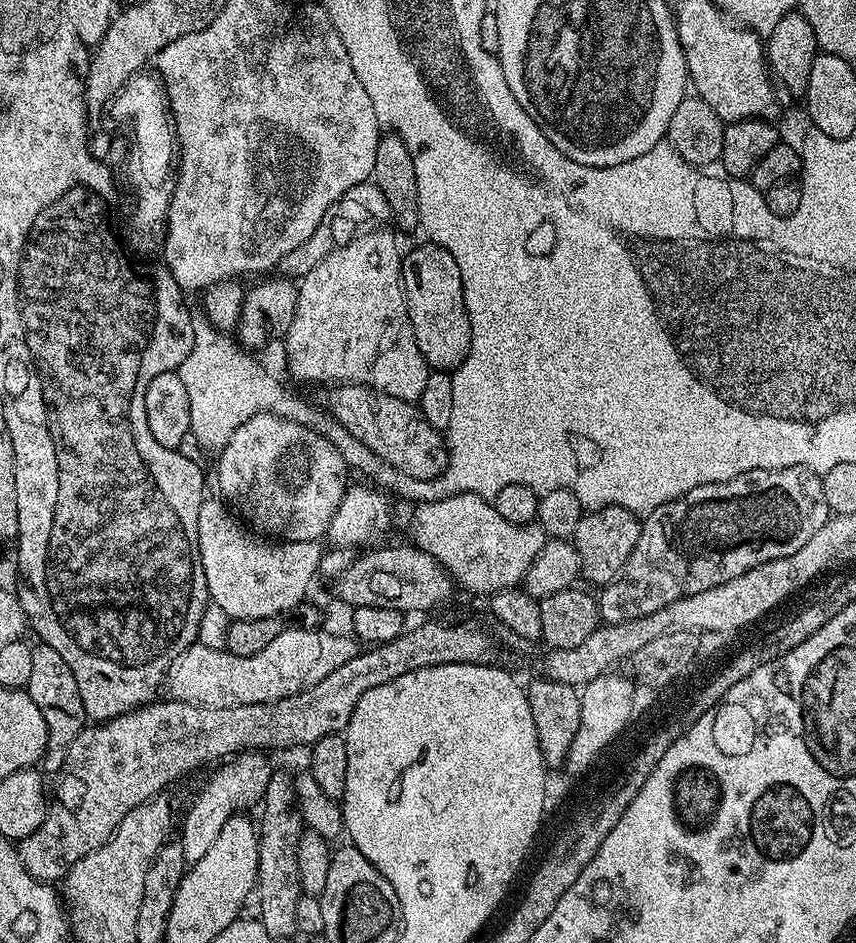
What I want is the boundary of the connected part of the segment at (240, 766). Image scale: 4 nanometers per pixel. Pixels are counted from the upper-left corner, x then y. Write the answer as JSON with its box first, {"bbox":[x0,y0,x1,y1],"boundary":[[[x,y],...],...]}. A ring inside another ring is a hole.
{"bbox":[178,750,274,865],"boundary":[[[245,750],[225,759],[215,769],[217,772],[209,778],[204,789],[197,794],[196,801],[185,814],[184,825],[181,828],[179,825],[178,828],[178,842],[182,846],[185,865],[196,864],[198,858],[202,858],[202,854],[206,854],[210,846],[214,846],[218,834],[222,834],[222,826],[226,826],[230,817],[248,810],[244,808],[252,808],[255,804],[257,807],[263,801],[266,786],[272,783],[274,775],[271,762],[264,756],[267,755],[260,750]]]}

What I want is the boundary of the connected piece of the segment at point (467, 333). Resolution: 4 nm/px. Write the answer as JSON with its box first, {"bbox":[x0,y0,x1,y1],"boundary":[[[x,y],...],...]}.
{"bbox":[400,242,472,372],"boundary":[[[431,242],[423,243],[409,252],[407,249],[400,262],[404,305],[408,308],[418,350],[422,350],[422,358],[429,369],[452,372],[466,362],[472,337],[462,294],[462,274],[458,274],[458,262],[454,262],[454,254],[450,254],[450,250]]]}

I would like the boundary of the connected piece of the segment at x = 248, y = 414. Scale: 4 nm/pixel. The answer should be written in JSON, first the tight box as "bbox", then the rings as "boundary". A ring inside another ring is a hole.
{"bbox":[177,317,347,452],"boundary":[[[195,317],[192,325],[194,346],[177,372],[189,395],[190,434],[193,441],[196,440],[208,450],[219,452],[242,422],[264,412],[273,413],[303,428],[311,428],[316,435],[327,435],[328,440],[335,444],[347,439],[345,428],[325,407],[318,407],[286,390],[276,377],[250,357],[253,355],[241,350],[234,342],[234,345],[228,342],[228,338],[205,317]]]}

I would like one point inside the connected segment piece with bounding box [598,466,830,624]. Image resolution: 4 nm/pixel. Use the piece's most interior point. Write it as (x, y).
(713, 533)

